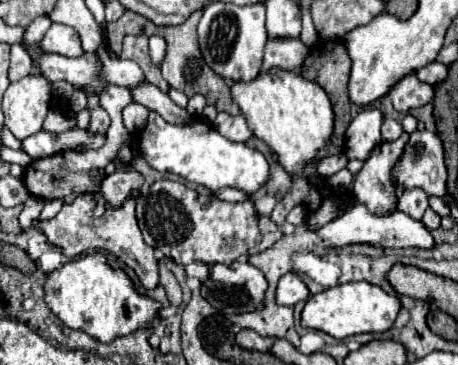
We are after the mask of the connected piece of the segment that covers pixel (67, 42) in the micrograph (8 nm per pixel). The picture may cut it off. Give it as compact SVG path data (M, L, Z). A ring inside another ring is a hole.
M52 24L50 30L44 34L44 40L40 40L36 46L24 44L24 48L30 54L34 68L38 68L38 58L42 54L62 54L68 58L78 58L84 54L78 32L64 24Z

